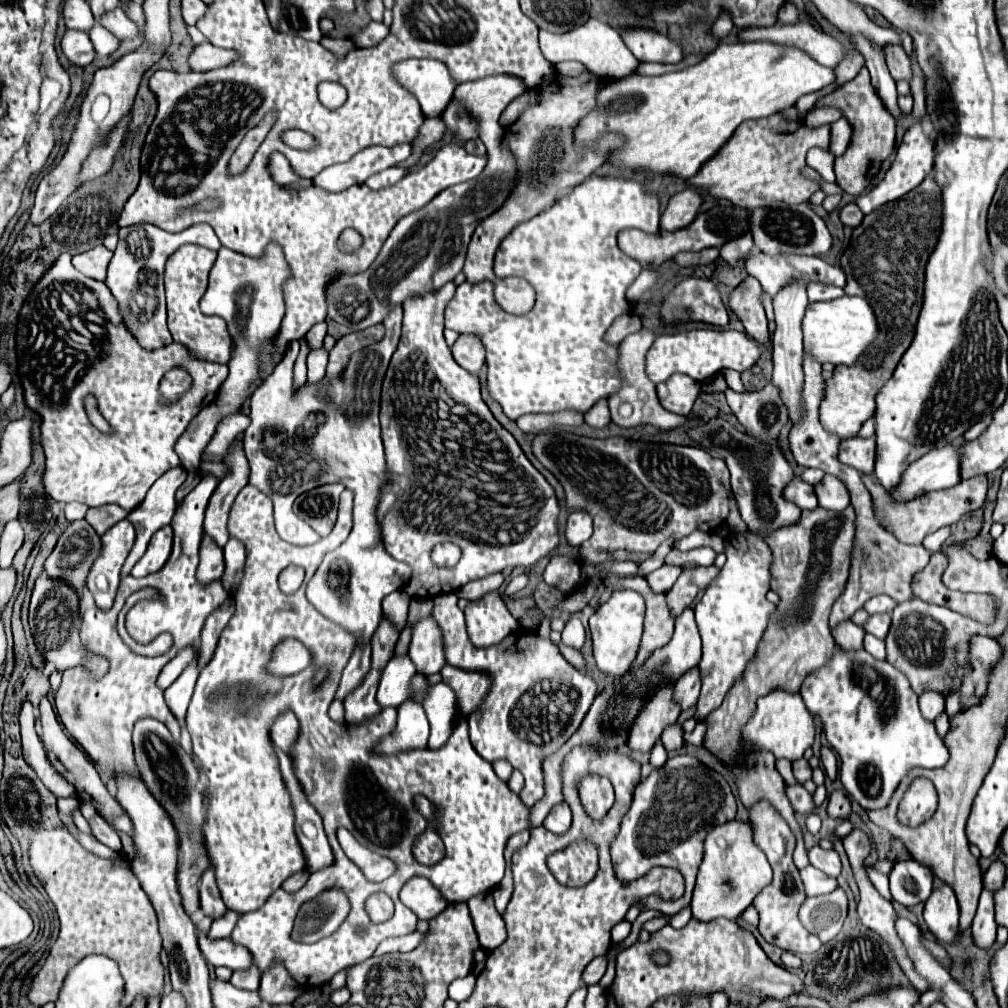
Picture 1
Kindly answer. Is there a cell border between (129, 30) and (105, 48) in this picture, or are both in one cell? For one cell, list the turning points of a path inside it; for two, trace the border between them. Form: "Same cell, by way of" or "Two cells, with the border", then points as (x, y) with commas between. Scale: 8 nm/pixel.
Two cells, with the border (99, 22), (106, 29), (108, 29), (108, 31), (110, 31), (112, 35), (115, 35), (121, 42)

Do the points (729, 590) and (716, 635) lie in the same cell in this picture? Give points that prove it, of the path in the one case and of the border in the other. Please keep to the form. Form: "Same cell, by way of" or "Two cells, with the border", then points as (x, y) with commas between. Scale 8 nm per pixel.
Same cell, by way of (728, 613)

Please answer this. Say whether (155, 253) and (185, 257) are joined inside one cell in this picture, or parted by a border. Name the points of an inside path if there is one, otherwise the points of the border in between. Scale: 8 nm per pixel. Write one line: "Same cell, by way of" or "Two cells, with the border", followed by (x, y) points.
Two cells, with the border (172, 336), (167, 326), (167, 301), (165, 298), (164, 273), (169, 256), (175, 254), (175, 252), (182, 245), (190, 244)

